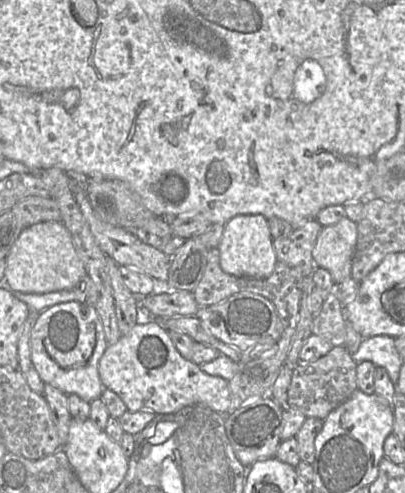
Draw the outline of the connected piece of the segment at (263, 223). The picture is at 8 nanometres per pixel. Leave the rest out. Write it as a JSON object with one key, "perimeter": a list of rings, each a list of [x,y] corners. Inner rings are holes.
{"perimeter":[[[238,215],[224,224],[223,235],[217,247],[220,267],[230,275],[243,278],[266,278],[270,276],[278,259],[273,247],[268,218],[262,215]]]}

